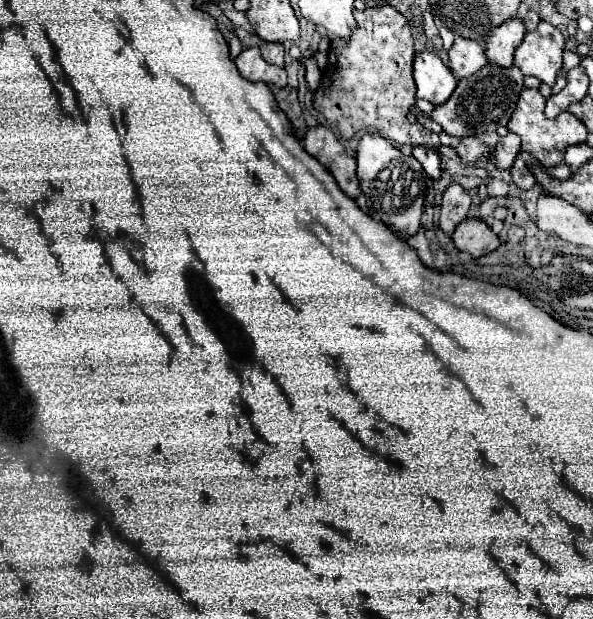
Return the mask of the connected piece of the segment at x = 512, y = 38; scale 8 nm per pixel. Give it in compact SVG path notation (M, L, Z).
M519 17L509 19L507 23L499 25L487 39L485 55L489 63L495 63L499 67L511 67L513 65L513 53L517 45L523 41L525 27Z

